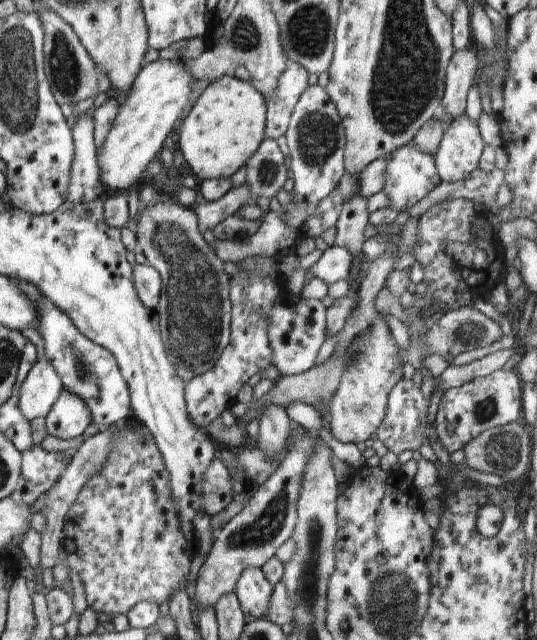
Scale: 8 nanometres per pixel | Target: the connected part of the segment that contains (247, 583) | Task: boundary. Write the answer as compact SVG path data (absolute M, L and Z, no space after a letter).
M247 566L237 580L234 592L248 619L256 620L266 612L273 586L256 566Z

